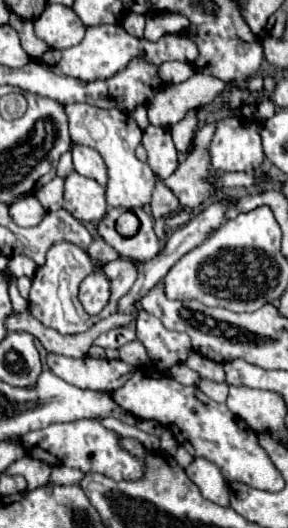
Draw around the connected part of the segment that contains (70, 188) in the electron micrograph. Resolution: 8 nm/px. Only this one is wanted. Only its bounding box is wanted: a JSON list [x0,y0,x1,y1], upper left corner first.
[64,171,106,221]

